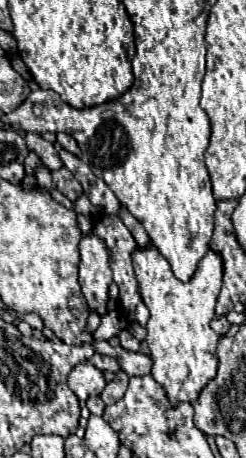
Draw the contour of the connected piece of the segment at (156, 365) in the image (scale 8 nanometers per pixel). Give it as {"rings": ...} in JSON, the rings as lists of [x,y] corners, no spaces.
{"rings":[[[151,244],[149,248],[139,248],[133,254],[133,268],[139,282],[141,298],[151,312],[145,340],[151,348],[151,376],[165,388],[171,406],[179,406],[181,402],[195,404],[201,390],[217,374],[215,348],[219,334],[211,330],[209,322],[215,318],[215,302],[221,288],[223,262],[219,254],[209,250],[199,262],[193,278],[183,284],[173,276],[169,262]]]}

